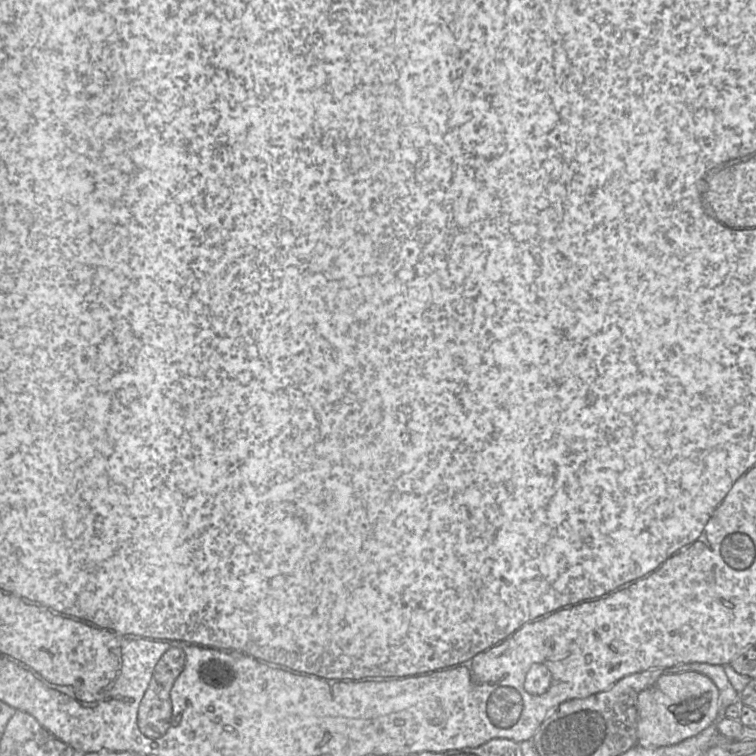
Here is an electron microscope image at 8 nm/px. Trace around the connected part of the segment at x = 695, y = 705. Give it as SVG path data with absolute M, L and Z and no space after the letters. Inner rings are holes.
M698 672L665 674L638 695L637 745L661 747L689 739L711 724L719 712L719 690L713 681Z

